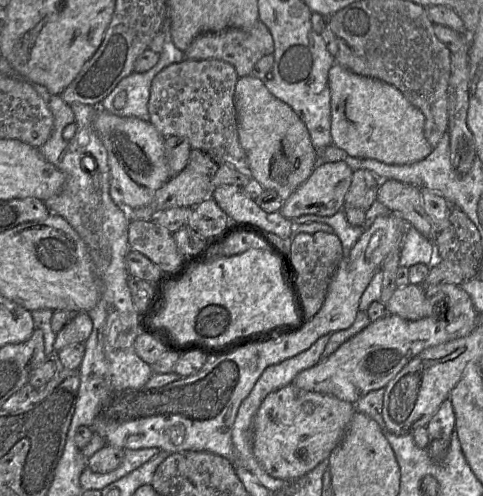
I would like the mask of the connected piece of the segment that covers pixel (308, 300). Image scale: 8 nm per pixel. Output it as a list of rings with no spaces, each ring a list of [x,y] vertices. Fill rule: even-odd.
[[[298,233],[291,238],[287,252],[295,269],[295,282],[302,302],[304,317],[310,320],[322,307],[329,283],[343,259],[343,247],[334,233]]]

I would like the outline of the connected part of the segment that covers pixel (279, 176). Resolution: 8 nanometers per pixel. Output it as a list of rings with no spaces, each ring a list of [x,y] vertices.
[[[252,75],[239,77],[235,87],[234,104],[239,143],[246,154],[251,178],[256,180],[264,190],[274,191],[284,202],[313,173],[320,162],[320,151],[313,146],[308,129],[301,118],[289,105],[273,96],[260,79]]]

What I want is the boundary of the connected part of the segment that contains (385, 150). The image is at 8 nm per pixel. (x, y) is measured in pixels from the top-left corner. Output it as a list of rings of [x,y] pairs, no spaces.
[[[335,63],[328,74],[333,145],[350,156],[389,165],[425,159],[433,150],[424,136],[425,117],[394,86],[360,76]]]

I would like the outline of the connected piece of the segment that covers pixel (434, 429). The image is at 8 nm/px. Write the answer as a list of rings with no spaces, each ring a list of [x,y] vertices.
[[[450,398],[442,402],[426,426],[429,437],[426,449],[434,461],[441,461],[448,452],[451,435],[455,429],[455,412]]]

